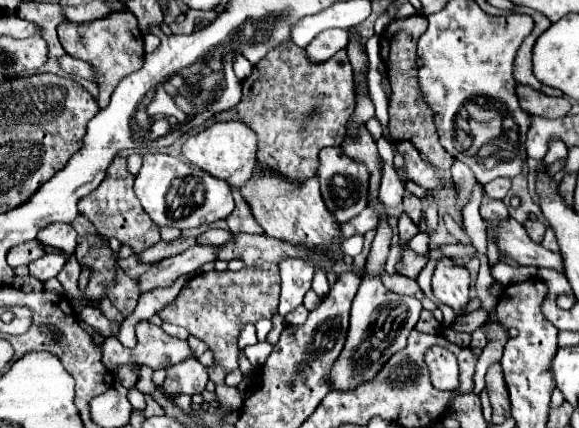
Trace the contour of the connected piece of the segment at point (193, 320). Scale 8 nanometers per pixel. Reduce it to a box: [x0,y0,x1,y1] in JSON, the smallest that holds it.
[158,265,280,411]

